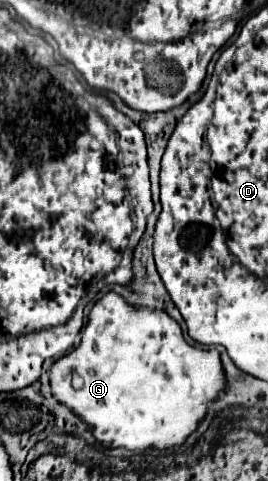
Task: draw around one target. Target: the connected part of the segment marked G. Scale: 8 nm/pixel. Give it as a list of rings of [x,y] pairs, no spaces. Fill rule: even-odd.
[[[114,291],[104,293],[104,297],[90,309],[80,345],[54,361],[50,367],[52,395],[78,419],[82,419],[90,427],[94,439],[106,449],[124,447],[128,451],[162,451],[182,445],[198,429],[200,421],[208,413],[208,407],[220,397],[220,393],[226,391],[226,387],[228,381],[218,349],[188,345],[182,337],[180,325],[166,311],[130,305]]]

